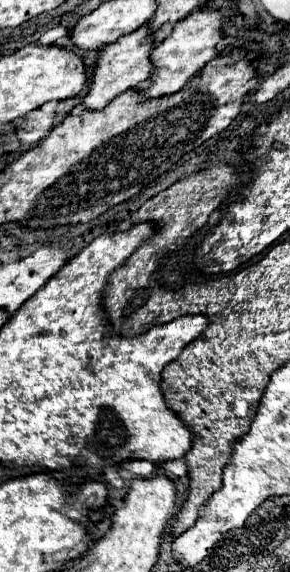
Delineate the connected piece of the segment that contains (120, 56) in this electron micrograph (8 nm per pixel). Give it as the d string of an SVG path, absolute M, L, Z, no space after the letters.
M146 25L136 29L134 33L122 35L114 43L102 47L100 55L96 59L94 75L90 79L88 93L86 93L84 101L82 101L82 105L86 109L104 109L116 95L120 95L120 93L124 93L128 89L136 89L140 83L144 83L154 71L154 65L150 63L152 49L154 49L154 43L150 39L150 31L146 29Z

